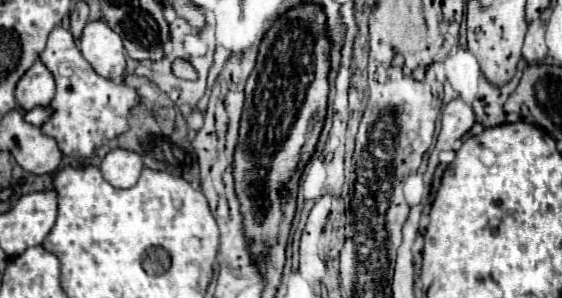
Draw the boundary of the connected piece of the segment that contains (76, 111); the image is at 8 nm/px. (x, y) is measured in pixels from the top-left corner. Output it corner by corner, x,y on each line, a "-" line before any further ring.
61,25
53,27
39,61
51,71
57,85
57,93
51,101
53,117
43,125
43,131
57,139
61,153
73,157
91,157
105,139
113,139
127,131
131,109
137,105
135,89
97,75
83,59
67,29

